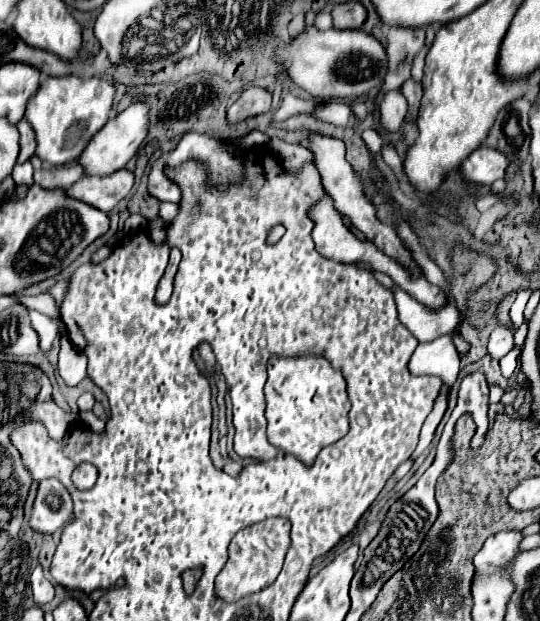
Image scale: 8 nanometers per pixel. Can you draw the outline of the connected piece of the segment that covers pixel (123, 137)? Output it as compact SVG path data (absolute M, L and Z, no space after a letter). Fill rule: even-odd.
M136 103L136 105L130 105L126 111L108 119L108 123L92 137L92 141L86 145L84 153L78 157L78 163L82 165L86 177L92 177L92 175L106 177L106 175L112 175L114 171L126 167L126 163L136 155L140 143L146 139L146 133L150 127L148 111L150 111L148 105Z

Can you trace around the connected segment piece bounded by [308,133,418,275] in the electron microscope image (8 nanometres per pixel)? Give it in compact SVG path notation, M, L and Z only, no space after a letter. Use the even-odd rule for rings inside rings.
M310 133L310 137L308 137L308 147L312 149L312 155L316 157L314 165L316 165L318 173L320 173L320 177L322 177L324 189L332 195L332 199L334 199L334 203L336 203L336 209L338 209L340 213L344 213L344 215L352 221L352 225L354 225L360 233L364 233L364 237L366 237L368 241L372 241L382 253L394 257L394 259L396 259L398 263L402 263L402 265L408 265L408 267L414 271L414 275L418 275L418 267L414 265L414 261L412 261L412 257L410 257L410 251L404 249L404 245L402 245L402 241L396 237L394 229L392 229L390 225L384 225L384 223L376 217L376 207L368 201L368 197L366 197L366 193L364 193L364 187L362 187L362 181L356 177L352 165L344 159L344 143L342 143L340 139L334 139L334 137Z

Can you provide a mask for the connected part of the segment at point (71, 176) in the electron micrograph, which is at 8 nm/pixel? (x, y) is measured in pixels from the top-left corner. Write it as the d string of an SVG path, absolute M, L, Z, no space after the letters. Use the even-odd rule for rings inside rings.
M80 165L62 167L58 171L37 170L33 175L34 183L42 189L68 189L76 179L82 177Z

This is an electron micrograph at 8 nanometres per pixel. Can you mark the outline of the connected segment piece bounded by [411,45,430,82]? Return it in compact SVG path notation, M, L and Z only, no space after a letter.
M426 45L415 57L412 68L411 78L415 81L421 82L424 74L425 57L429 51L430 46Z

